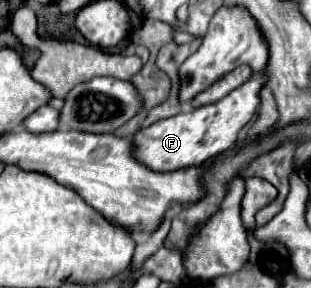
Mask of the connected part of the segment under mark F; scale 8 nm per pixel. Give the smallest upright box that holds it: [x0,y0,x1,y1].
[134,73,266,171]

